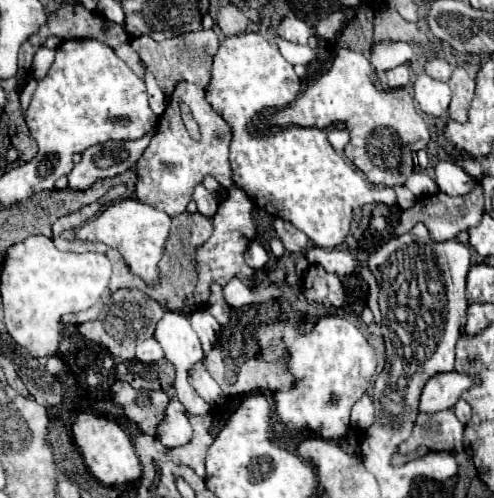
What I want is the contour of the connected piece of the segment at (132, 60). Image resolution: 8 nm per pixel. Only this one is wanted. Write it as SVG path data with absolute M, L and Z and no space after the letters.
M125 43L125 45L121 45L121 47L117 47L115 49L115 53L117 53L117 57L121 57L139 77L143 77L143 63L141 63L141 59L139 59L139 55L131 49L131 45L129 43Z

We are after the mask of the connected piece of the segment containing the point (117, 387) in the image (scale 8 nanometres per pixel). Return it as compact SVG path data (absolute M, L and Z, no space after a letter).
M117 381L111 387L111 397L117 405L123 407L125 415L135 421L145 435L157 433L157 425L165 417L165 407L169 403L165 391L137 391L129 383Z

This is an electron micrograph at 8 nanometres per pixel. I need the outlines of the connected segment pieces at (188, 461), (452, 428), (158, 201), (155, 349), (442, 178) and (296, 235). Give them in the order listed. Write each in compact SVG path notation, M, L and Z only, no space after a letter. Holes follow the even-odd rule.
M189 417L191 425L193 425L193 439L189 441L189 445L171 449L171 459L177 465L185 465L191 467L201 479L205 479L205 455L207 455L207 447L214 441L214 436L209 433L213 419L207 417Z
M453 409L439 413L419 413L411 437L403 441L397 451L407 455L421 445L431 451L463 451L463 423L455 417Z
M179 81L175 85L175 91L163 111L163 115L159 117L155 135L149 143L149 147L145 149L145 153L141 155L141 159L137 161L135 169L137 169L137 199L141 203L147 203L163 213L167 213L169 217L181 215L187 207L187 203L193 197L193 189L203 183L205 175L213 175L223 187L231 187L233 179L231 179L231 165L227 155L229 155L229 146L232 140L230 126L223 121L223 117L213 111L213 107L205 101L205 89L187 81ZM179 103L189 103L193 117L203 117L203 129L201 129L201 139L193 141L181 121L179 115ZM217 133L223 133L225 139L219 141Z
M147 339L137 345L137 359L143 363L153 363L163 359L163 349L155 339Z
M441 161L435 167L435 181L443 193L469 193L477 187L477 179L455 161Z
M277 217L273 227L289 253L303 253L309 247L309 237L303 231L299 231L297 227L293 227L289 221Z

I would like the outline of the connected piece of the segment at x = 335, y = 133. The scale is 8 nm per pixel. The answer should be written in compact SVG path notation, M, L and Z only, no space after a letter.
M333 129L333 131L329 131L327 139L337 153L343 153L343 147L349 143L349 131L347 129Z

